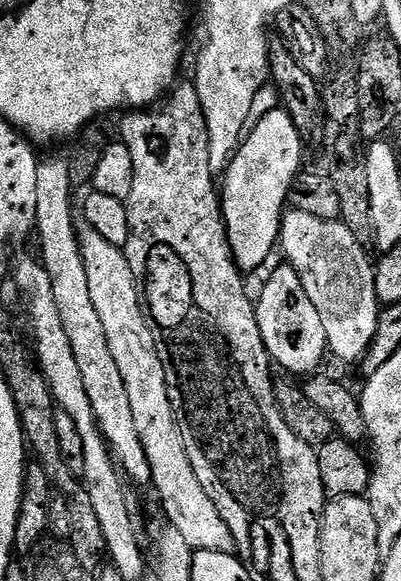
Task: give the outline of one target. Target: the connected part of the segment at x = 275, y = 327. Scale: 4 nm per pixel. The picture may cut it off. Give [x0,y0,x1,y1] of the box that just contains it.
[255,263,329,375]

